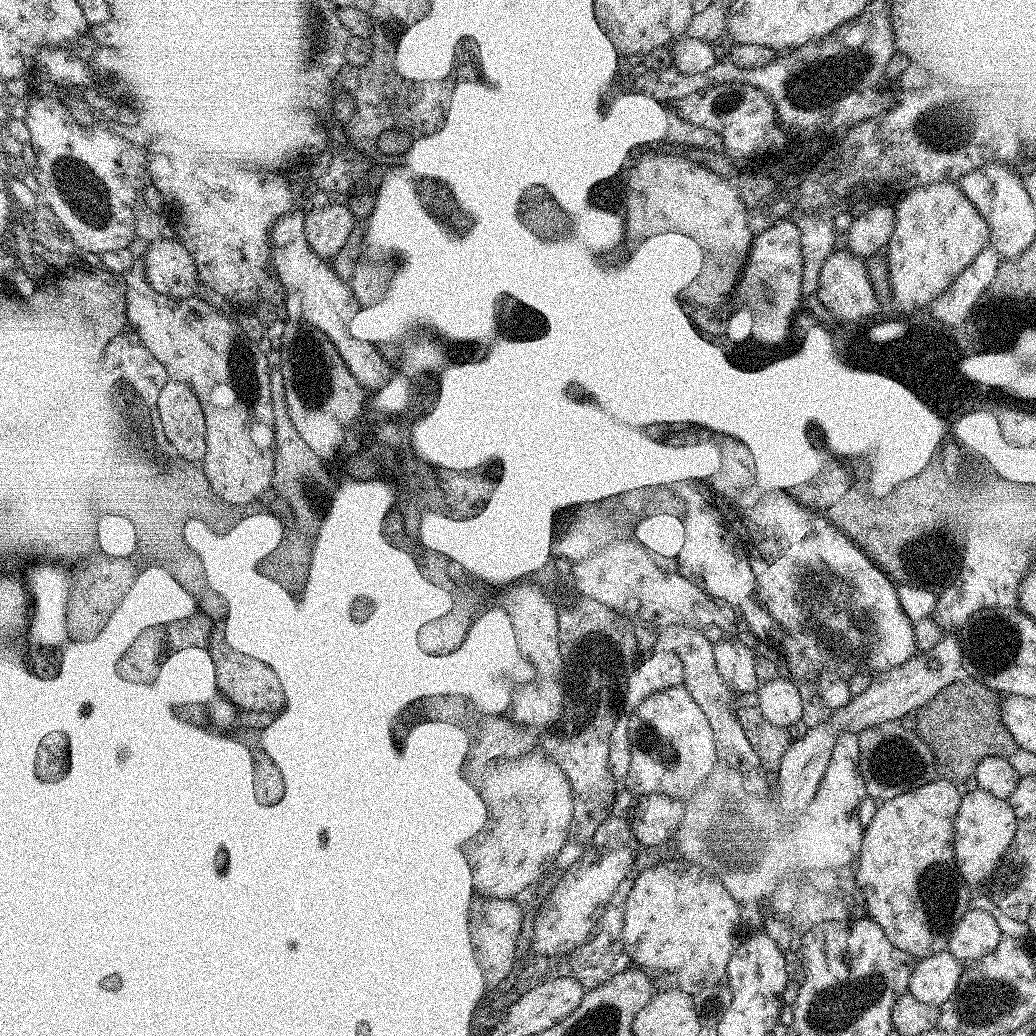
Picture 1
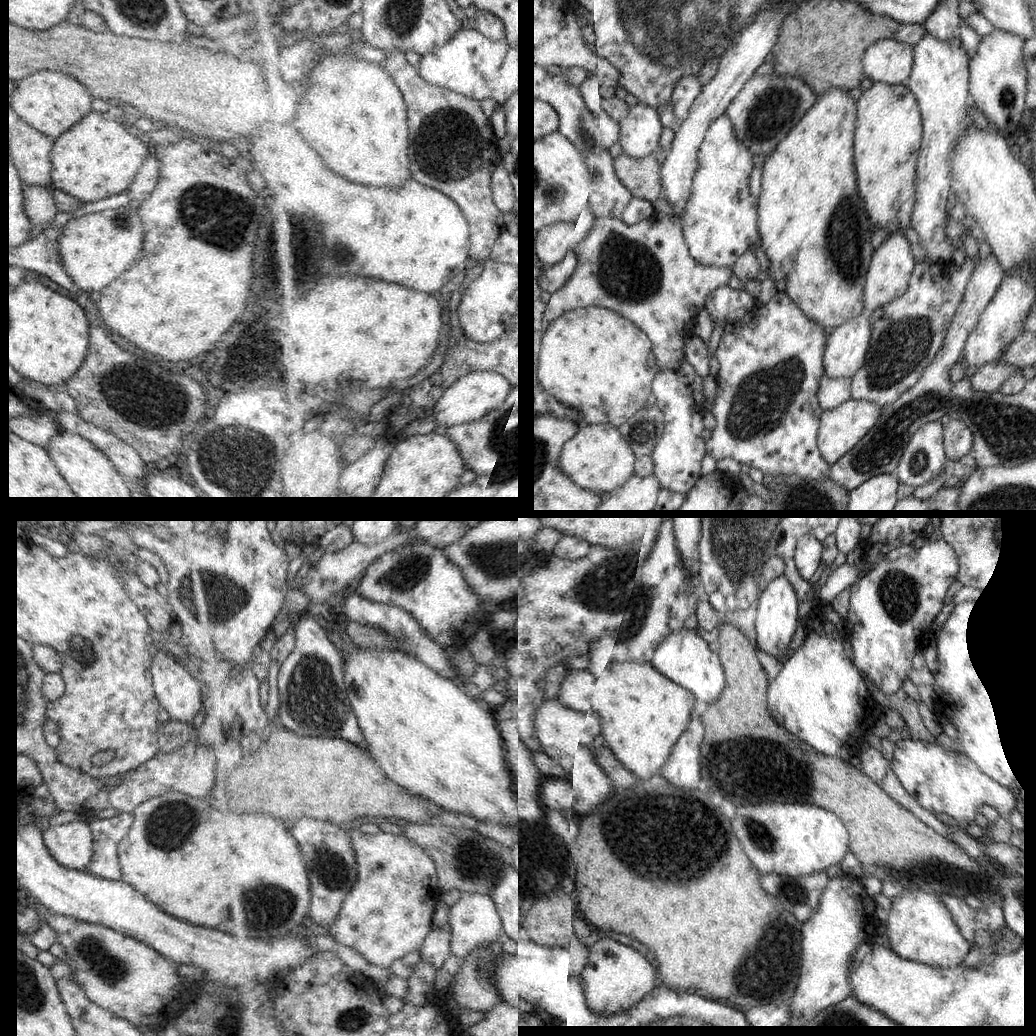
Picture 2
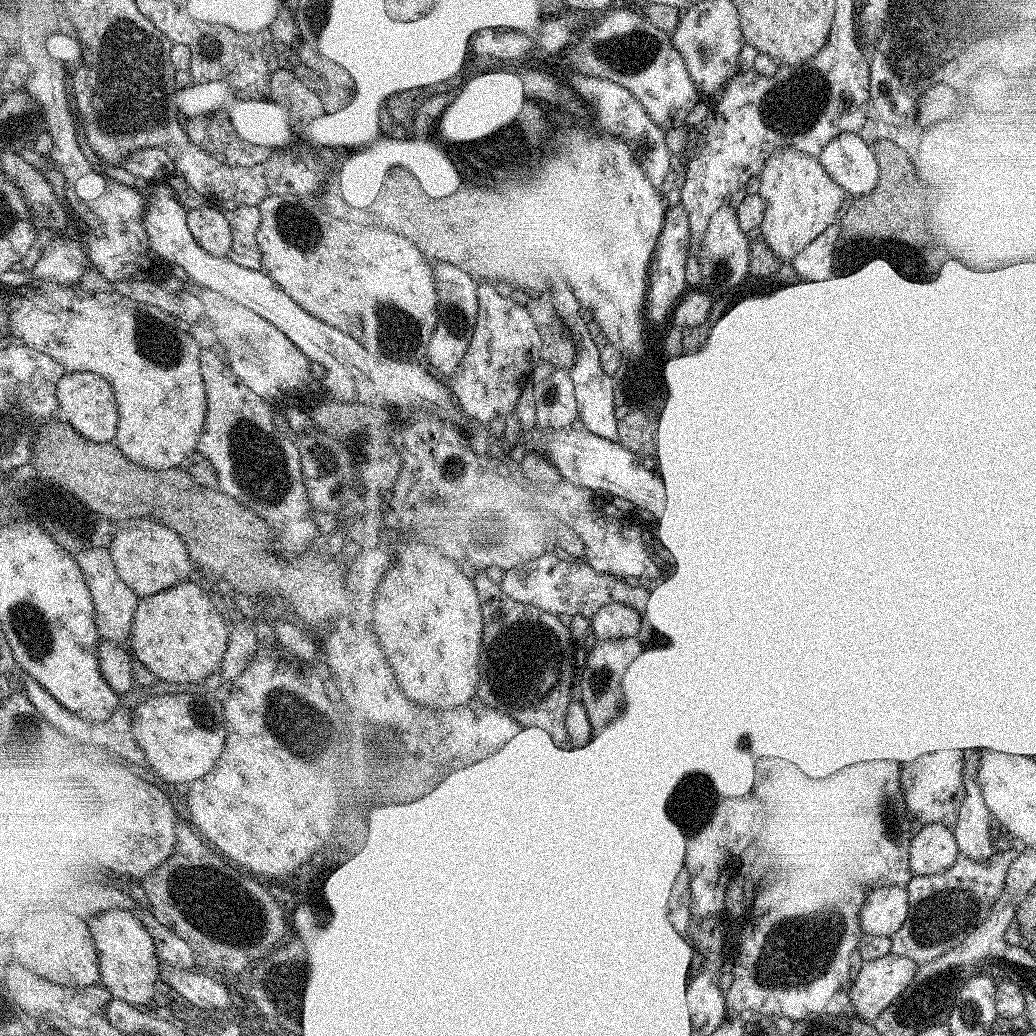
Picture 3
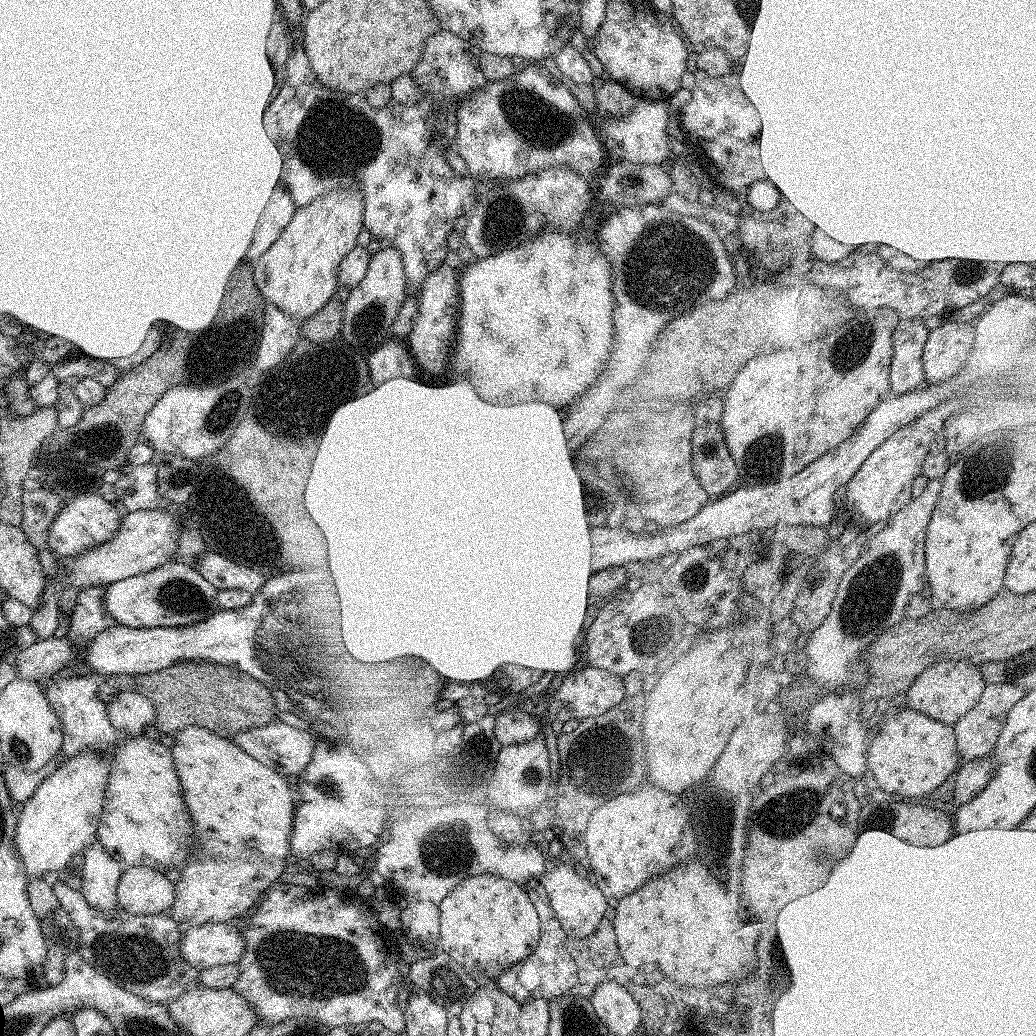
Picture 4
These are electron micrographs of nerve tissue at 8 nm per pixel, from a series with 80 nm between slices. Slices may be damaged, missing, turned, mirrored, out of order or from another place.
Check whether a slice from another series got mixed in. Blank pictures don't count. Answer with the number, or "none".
none

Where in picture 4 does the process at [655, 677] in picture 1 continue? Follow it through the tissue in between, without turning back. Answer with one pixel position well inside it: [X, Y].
[512, 726]

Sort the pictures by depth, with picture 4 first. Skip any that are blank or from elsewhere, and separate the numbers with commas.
4, 3, 2, 1

